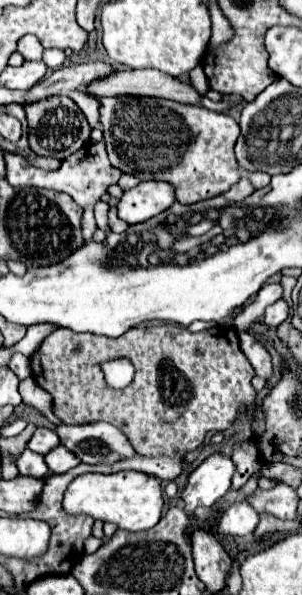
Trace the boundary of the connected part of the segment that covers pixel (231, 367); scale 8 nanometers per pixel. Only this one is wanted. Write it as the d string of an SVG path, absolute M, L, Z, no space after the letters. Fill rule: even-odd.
M149 325L149 327L131 327L127 333L123 333L121 337L105 337L105 335L93 335L93 333L75 333L71 329L57 329L55 333L51 333L39 347L39 351L31 357L31 369L33 369L33 379L39 383L39 387L43 387L45 391L51 393L53 397L53 411L55 415L63 421L63 423L71 423L71 425L77 425L77 423L93 423L93 421L109 421L113 423L117 429L121 429L127 439L131 441L131 445L135 447L135 451L139 455L145 455L145 457L175 457L175 455L181 455L185 457L189 451L195 451L201 441L205 439L207 433L217 433L217 431L225 431L229 429L235 419L237 419L237 413L239 413L239 407L251 407L255 403L255 389L251 387L251 379L255 375L251 363L247 361L247 357L243 355L241 351L241 345L239 345L239 335L233 327L213 327L213 329L207 329L207 331L201 331L201 333L189 333L185 327L179 327L179 325ZM117 355L125 355L133 361L137 373L135 373L135 379L125 387L125 389L109 389L105 385L105 379L103 379L103 373L101 373L101 363L107 361L107 359L113 359Z

